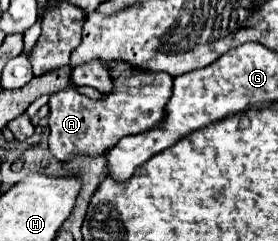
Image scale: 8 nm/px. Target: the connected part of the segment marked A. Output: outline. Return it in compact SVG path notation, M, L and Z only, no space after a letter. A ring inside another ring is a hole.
M114 65L114 93L104 95L102 101L85 101L73 88L50 95L50 153L68 163L76 153L84 157L98 157L112 149L122 137L150 131L162 123L166 101L172 93L172 77L168 73L132 73L128 65Z

